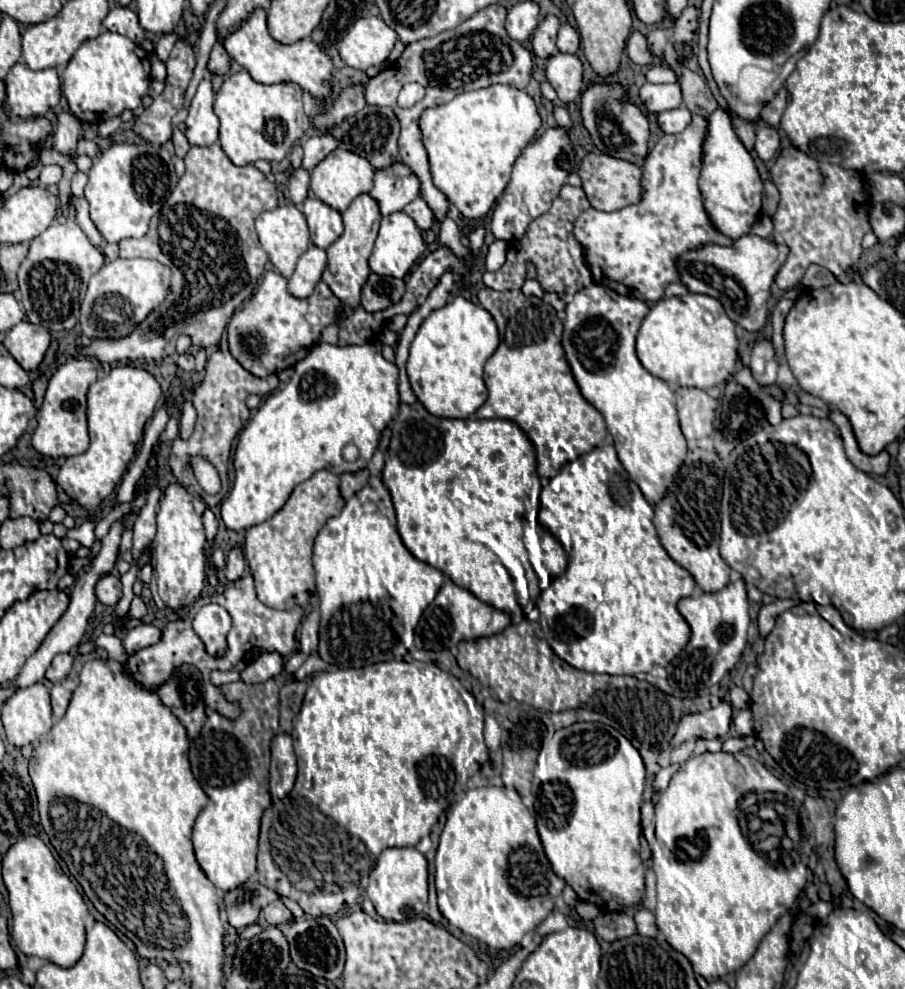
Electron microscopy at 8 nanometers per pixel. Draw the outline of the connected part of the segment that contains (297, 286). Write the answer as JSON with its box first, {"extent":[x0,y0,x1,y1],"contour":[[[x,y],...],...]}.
{"extent":[288,245,326,299],"contour":[[[310,245],[308,251],[298,259],[296,271],[288,281],[288,291],[300,299],[310,297],[314,287],[322,279],[324,267],[326,267],[326,251],[316,245]]]}

